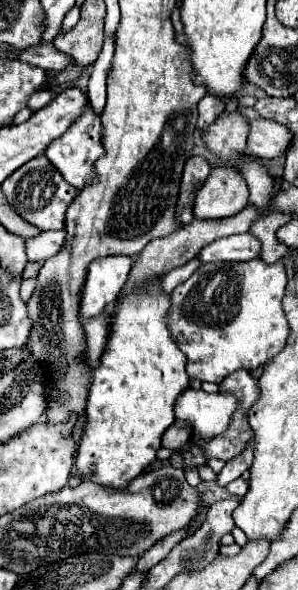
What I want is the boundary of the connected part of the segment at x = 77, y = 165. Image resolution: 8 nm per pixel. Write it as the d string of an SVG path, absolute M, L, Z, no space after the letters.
M87 104L87 114L81 114L73 124L67 134L59 136L51 146L47 146L45 154L47 158L55 164L55 168L63 174L63 178L73 184L77 190L83 190L93 178L95 178L95 162L105 154L103 150L103 122L101 114L95 114L93 106Z

